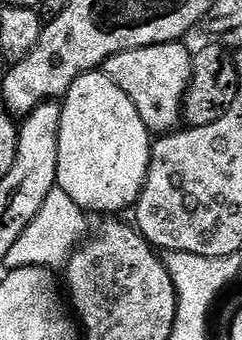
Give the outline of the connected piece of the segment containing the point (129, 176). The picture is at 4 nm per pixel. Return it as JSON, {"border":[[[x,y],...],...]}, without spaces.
{"border":[[[98,70],[83,74],[61,104],[57,187],[86,213],[121,214],[141,197],[149,169],[151,133],[139,118],[135,102]]]}

